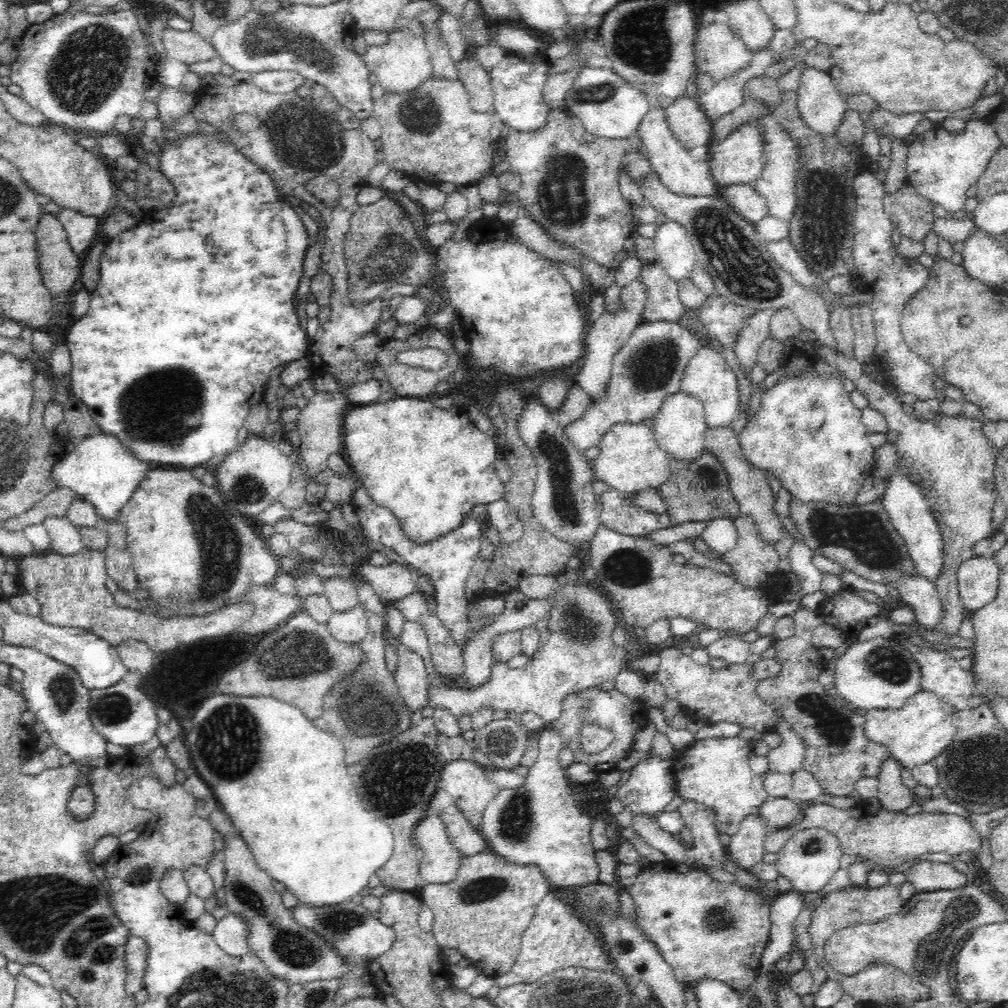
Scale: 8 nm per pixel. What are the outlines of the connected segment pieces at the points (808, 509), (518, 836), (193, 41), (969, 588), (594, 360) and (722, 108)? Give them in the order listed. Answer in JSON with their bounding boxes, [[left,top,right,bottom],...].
[[788,498,924,586],[476,730,600,888],[164,30,218,66],[958,558,1000,610],[576,278,648,402],[698,46,776,124]]

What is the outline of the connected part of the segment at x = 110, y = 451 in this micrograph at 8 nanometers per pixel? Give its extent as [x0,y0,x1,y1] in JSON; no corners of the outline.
[52,430,156,522]

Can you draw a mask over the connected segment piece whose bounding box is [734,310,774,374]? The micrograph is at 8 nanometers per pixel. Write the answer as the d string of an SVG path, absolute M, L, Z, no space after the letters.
M772 310L754 312L752 316L748 316L748 324L744 324L744 330L736 336L734 352L738 356L738 362L742 362L742 366L748 374L750 374L750 368L758 362L760 346L770 336L772 316L774 316Z

